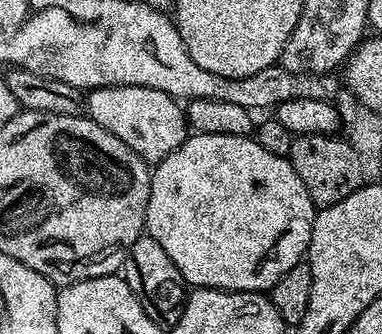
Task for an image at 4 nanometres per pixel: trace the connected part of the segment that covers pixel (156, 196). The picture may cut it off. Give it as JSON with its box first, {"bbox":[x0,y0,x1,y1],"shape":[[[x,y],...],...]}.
{"bbox":[146,133,318,293],"shape":[[[192,133],[166,159],[162,159],[151,170],[152,186],[150,199],[146,211],[146,233],[158,243],[162,243],[162,251],[170,255],[174,267],[184,276],[189,286],[202,289],[230,289],[234,293],[264,293],[270,291],[290,271],[290,267],[301,264],[305,260],[310,243],[310,235],[314,227],[318,207],[310,199],[310,191],[306,191],[306,183],[298,179],[298,171],[294,171],[288,157],[279,157],[266,147],[262,147],[251,136],[239,137],[238,135],[206,135],[205,133]]]}

